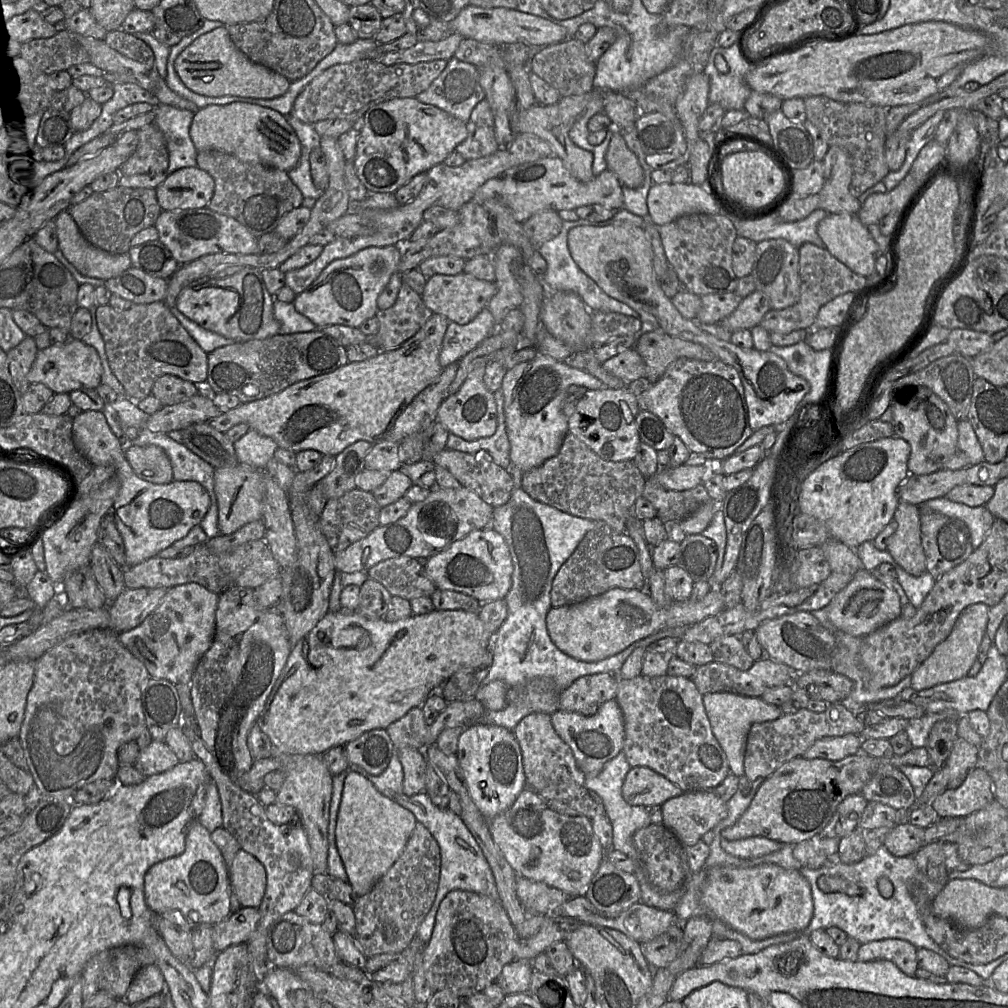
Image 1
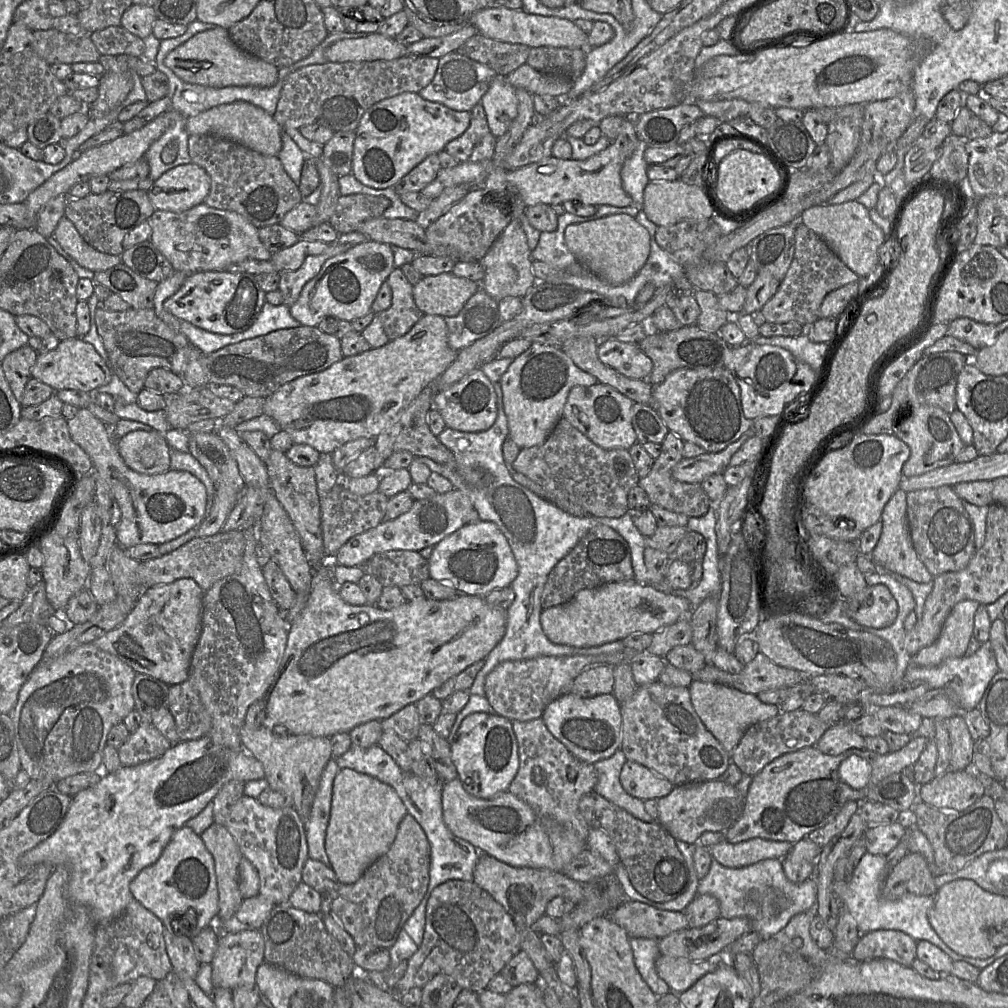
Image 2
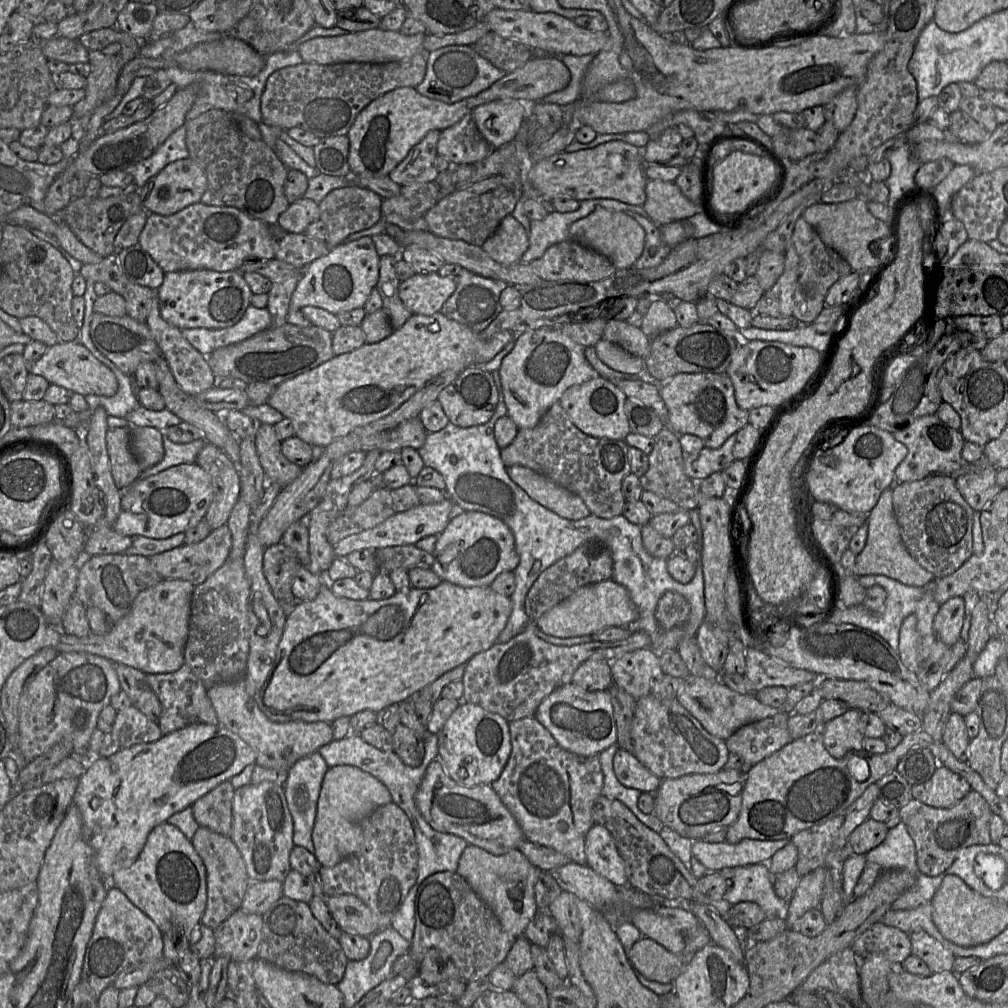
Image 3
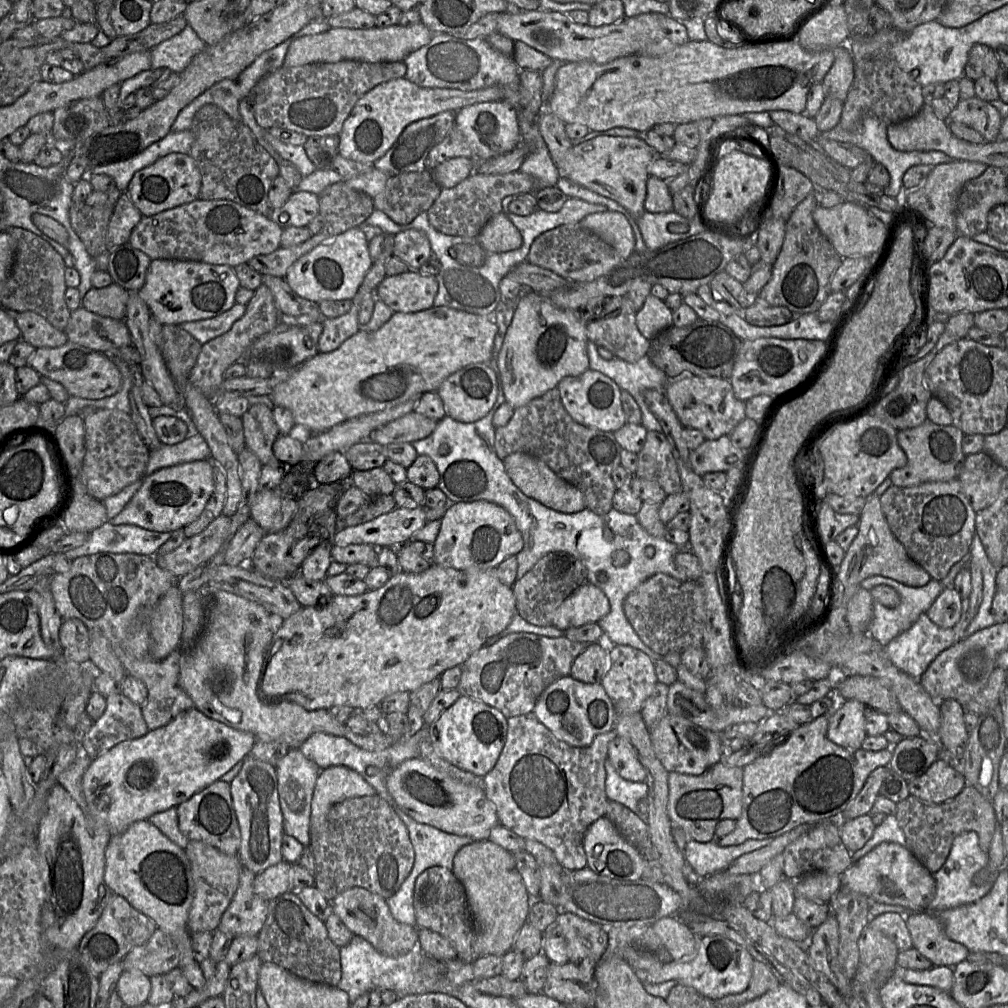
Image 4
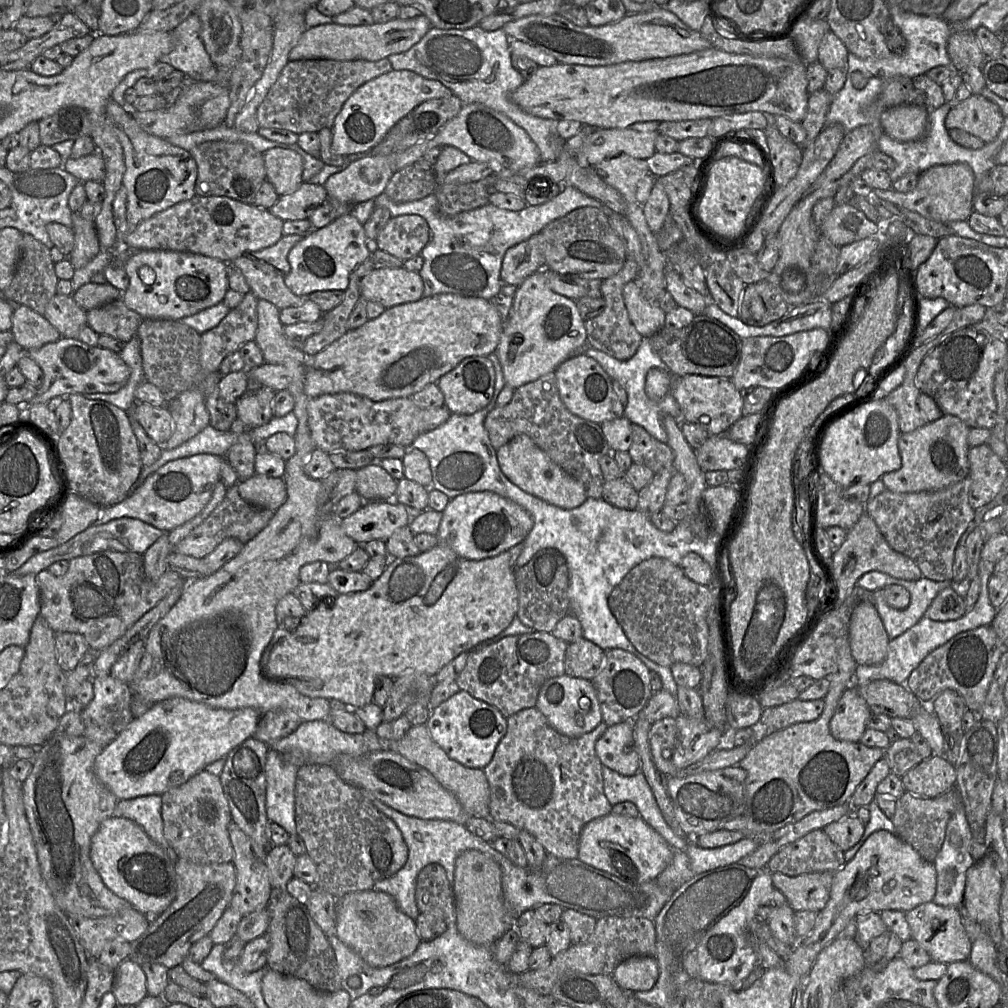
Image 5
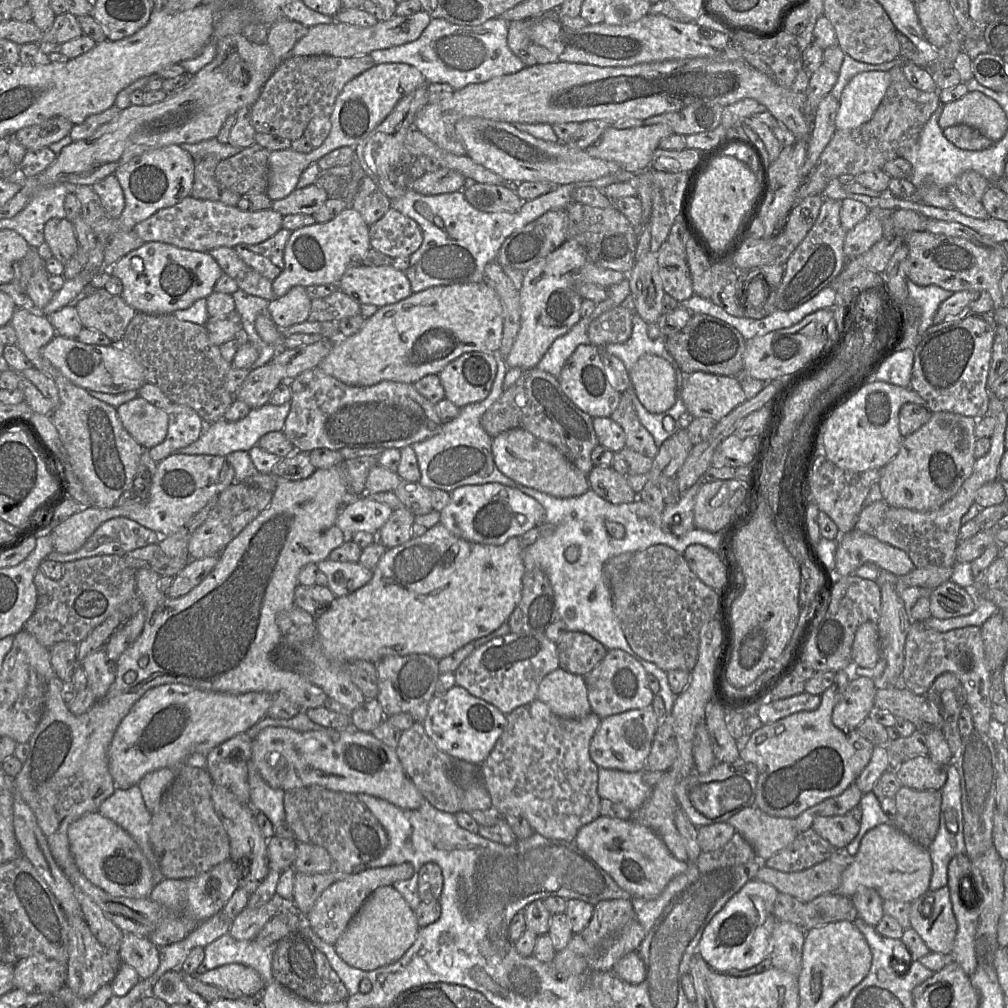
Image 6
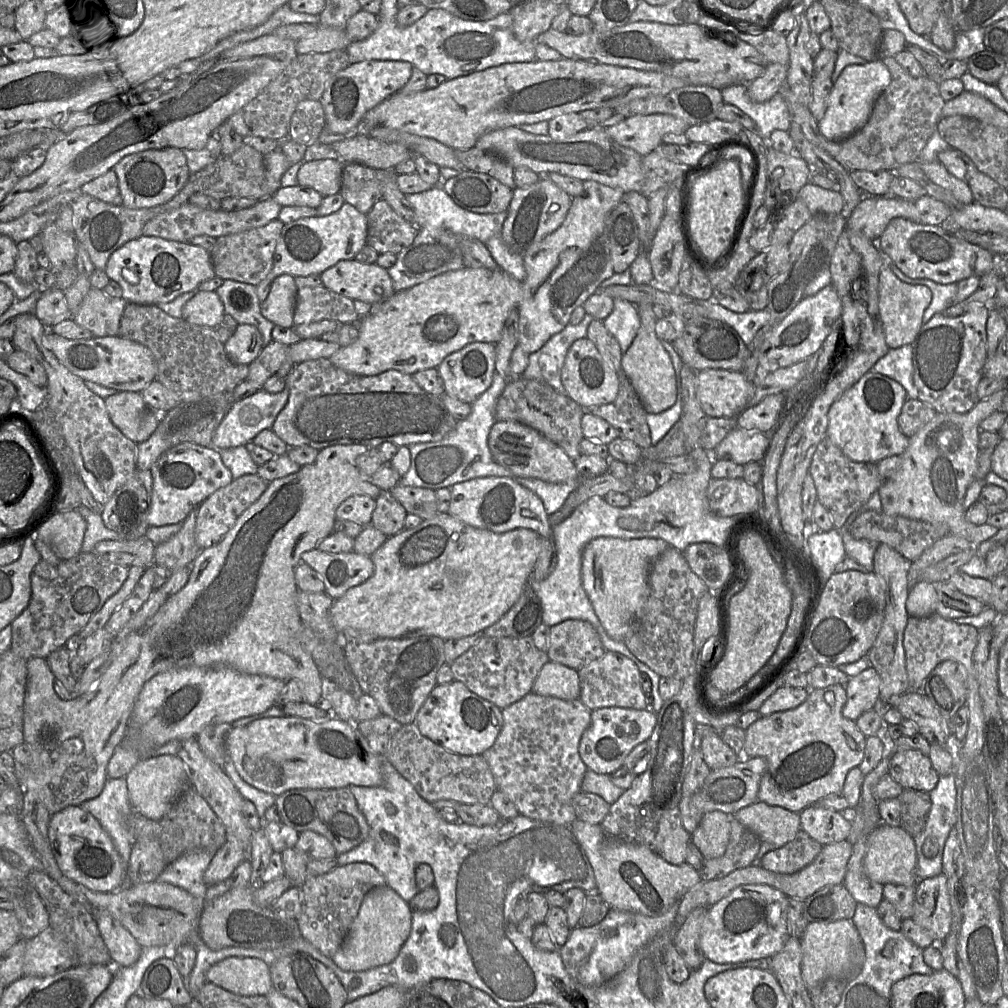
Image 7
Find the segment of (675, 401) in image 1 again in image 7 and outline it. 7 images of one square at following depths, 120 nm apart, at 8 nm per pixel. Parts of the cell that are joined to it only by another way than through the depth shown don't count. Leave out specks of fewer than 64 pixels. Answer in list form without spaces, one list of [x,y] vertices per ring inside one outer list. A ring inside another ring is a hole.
[[[705,369],[697,371],[697,398],[707,417],[736,418],[753,397],[754,382],[748,380],[742,372],[723,369]]]

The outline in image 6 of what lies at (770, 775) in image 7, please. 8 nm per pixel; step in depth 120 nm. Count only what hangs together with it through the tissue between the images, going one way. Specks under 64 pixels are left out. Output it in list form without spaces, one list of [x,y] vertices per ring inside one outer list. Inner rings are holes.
[[[850,669],[836,672],[834,683],[821,696],[820,706],[813,711],[800,711],[771,724],[764,724],[755,730],[744,747],[739,751],[739,758],[745,763],[754,764],[758,777],[754,806],[774,817],[796,818],[806,809],[840,795],[869,763],[874,745],[864,738],[858,730],[844,733],[832,723],[835,705],[841,699],[849,681]]]

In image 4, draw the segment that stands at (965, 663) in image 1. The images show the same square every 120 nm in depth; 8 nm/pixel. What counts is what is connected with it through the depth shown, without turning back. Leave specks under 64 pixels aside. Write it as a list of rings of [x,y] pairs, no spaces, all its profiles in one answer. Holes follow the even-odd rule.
[[[950,586],[943,589],[926,614],[937,626],[953,628],[961,617],[961,609],[961,596]]]

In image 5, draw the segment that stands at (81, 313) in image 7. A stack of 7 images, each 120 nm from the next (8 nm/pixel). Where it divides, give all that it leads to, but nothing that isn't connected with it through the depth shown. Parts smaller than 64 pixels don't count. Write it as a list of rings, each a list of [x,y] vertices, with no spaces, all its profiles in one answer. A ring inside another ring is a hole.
[[[122,299],[86,312],[87,325],[99,335],[108,335],[124,343],[136,335],[142,317],[129,309]]]

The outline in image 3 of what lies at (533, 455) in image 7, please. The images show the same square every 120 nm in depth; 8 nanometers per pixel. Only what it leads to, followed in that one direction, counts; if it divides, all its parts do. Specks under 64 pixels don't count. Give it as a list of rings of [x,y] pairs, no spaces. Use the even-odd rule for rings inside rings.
[[[520,465],[506,468],[507,474],[528,496],[558,516],[580,520],[591,513],[584,501],[549,478]]]

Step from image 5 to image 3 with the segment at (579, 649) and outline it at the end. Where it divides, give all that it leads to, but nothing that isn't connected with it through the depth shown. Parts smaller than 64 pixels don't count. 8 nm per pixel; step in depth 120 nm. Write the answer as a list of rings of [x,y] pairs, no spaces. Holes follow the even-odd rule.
[[[588,658],[574,672],[572,683],[586,691],[608,690],[613,683],[610,661]]]

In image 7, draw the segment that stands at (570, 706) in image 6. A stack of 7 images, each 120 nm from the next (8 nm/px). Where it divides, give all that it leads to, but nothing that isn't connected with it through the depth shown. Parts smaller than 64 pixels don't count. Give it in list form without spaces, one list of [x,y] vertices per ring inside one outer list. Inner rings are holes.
[[[550,660],[539,671],[532,692],[563,700],[579,699],[578,670]]]

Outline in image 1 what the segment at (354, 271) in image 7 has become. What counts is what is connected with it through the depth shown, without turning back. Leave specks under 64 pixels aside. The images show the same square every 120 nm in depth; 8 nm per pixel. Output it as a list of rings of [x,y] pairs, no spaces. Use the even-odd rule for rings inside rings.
[[[460,273],[456,275],[436,274],[427,279],[421,298],[433,313],[445,316],[449,321],[465,325],[472,321],[496,293],[494,282],[480,280],[472,275]]]

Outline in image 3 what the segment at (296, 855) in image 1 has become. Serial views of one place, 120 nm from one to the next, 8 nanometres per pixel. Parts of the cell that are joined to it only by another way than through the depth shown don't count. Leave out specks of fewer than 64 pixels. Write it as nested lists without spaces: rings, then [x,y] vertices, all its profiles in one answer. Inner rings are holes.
[[[262,781],[235,789],[230,838],[241,853],[250,881],[278,880],[284,883],[292,869],[290,852],[295,845],[293,831],[293,818],[281,785]]]

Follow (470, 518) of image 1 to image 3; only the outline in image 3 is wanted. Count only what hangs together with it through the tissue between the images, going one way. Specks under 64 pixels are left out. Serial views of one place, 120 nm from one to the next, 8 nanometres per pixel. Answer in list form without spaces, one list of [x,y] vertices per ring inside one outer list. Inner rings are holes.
[[[446,496],[444,500],[434,504],[418,504],[417,506],[404,511],[395,512],[379,525],[364,530],[360,533],[350,535],[334,545],[336,557],[344,559],[349,553],[363,549],[382,549],[391,546],[403,546],[416,544],[420,539],[439,535],[447,527],[450,521],[450,512],[453,501]]]

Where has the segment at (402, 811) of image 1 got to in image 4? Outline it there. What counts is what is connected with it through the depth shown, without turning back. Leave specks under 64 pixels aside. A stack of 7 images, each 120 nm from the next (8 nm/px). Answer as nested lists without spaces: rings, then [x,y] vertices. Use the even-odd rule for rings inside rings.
[[[338,765],[321,770],[311,803],[310,840],[313,832],[322,832],[333,805],[348,798],[374,795],[375,788],[352,769]]]

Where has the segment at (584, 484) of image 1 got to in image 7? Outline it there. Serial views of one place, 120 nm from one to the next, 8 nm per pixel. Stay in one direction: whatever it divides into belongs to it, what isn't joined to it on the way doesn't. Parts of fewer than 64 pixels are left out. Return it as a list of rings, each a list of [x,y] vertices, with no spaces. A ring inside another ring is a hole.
[[[522,376],[507,381],[495,410],[496,421],[515,421],[529,426],[564,450],[575,461],[580,455],[579,443],[584,438],[581,419],[586,409],[569,396],[559,394],[544,381],[526,379]]]

